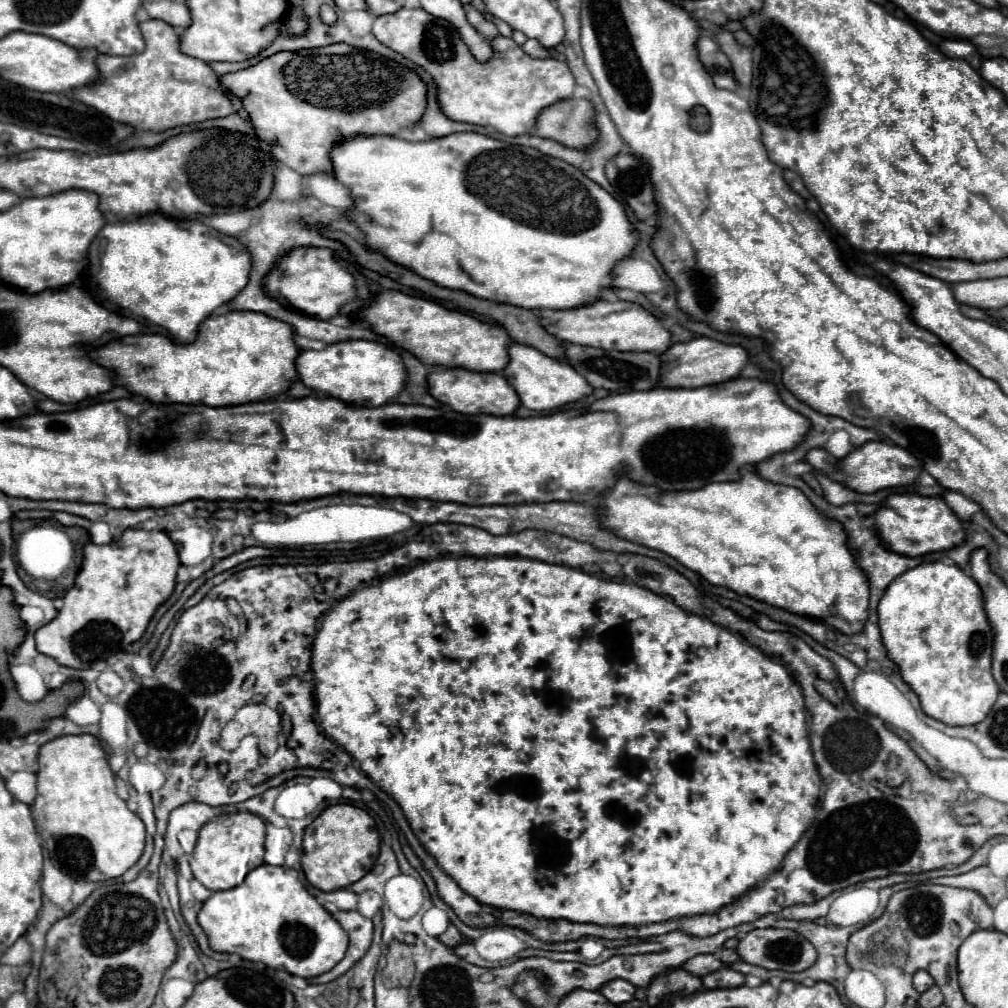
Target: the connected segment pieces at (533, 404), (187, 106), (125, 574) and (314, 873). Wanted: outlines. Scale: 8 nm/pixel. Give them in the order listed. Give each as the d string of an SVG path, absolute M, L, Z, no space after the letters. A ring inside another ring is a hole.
M513 343L509 347L509 357L511 357L511 361L509 361L507 369L503 371L503 377L507 377L507 381L511 381L511 385L519 393L521 405L525 405L527 409L551 411L551 409L559 409L567 403L581 401L593 393L593 387L587 383L587 379L583 375L575 373L575 369L571 365L555 361L555 359L539 353L537 349Z
M149 19L141 23L141 33L145 37L145 51L133 57L111 57L97 55L97 65L101 79L93 85L77 89L79 101L85 105L95 105L99 113L115 117L143 131L165 131L179 125L191 125L205 119L225 117L237 113L243 103L219 83L219 75L209 67L209 63L185 55L179 49L179 33L165 21Z
M127 529L117 541L109 545L95 545L95 543L85 545L81 571L75 579L75 587L69 589L67 595L63 597L65 601L63 609L51 623L43 625L35 633L37 651L47 657L53 657L59 665L73 669L87 669L95 661L105 661L107 657L123 651L127 645L143 637L157 607L171 597L179 565L181 561L177 549L165 531Z
M337 803L329 805L303 835L303 871L307 881L321 891L335 891L349 887L371 871L379 855L379 833L375 821L365 809Z

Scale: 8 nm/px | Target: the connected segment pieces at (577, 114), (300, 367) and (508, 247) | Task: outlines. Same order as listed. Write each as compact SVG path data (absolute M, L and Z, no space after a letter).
M567 99L547 109L537 119L535 135L555 139L567 147L583 149L597 139L595 109L589 99Z
M341 341L323 351L303 351L297 357L297 371L301 381L313 391L371 407L397 399L407 383L407 369L401 355L379 341Z
M453 133L441 139L431 139L421 143L405 141L399 137L381 137L381 135L353 137L351 141L343 141L335 145L335 149L331 151L331 161L335 169L335 179L347 185L355 197L355 209L351 211L351 219L365 233L369 249L381 251L387 259L415 271L425 279L435 281L441 287L463 289L481 299L509 303L525 309L577 309L585 305L593 305L595 301L601 299L601 291L611 289L611 281L613 281L611 273L615 263L631 257L639 241L639 231L635 231L631 221L627 219L625 207L615 197L611 197L603 187L599 187L595 181L585 177L577 167L561 159L543 155L537 149L509 145L505 141L497 141L479 133Z

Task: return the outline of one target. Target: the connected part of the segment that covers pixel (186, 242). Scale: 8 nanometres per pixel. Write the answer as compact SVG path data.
M153 213L153 215L145 215L145 217L139 217L139 219L133 219L133 221L127 221L127 223L107 223L99 233L97 237L93 239L91 243L91 249L89 249L89 287L97 291L99 297L107 297L111 299L115 305L119 305L119 311L127 317L133 317L137 319L139 323L147 325L147 327L163 327L169 331L169 335L173 337L173 341L177 343L193 343L197 339L197 333L199 333L199 325L221 305L229 303L239 291L245 289L245 285L249 283L249 271L251 271L251 255L249 251L239 243L237 237L231 237L231 235L225 235L213 227L207 227L203 225L201 221L173 221L169 217L163 217L159 213Z

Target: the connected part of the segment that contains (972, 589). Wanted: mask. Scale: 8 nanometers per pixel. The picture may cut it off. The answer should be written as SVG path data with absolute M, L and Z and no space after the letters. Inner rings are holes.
M929 561L929 563L921 563L917 565L915 569L909 569L905 571L903 575L899 575L885 591L883 599L879 601L879 627L881 627L881 635L883 635L883 643L885 643L885 649L889 653L889 659L893 659L899 669L901 669L901 677L905 683L911 685L911 689L917 693L919 701L921 701L921 709L937 719L937 721L943 721L947 725L975 725L979 721L983 721L983 717L987 717L987 713L991 711L993 703L997 701L997 695L999 695L999 685L995 683L993 675L991 675L991 651L993 651L993 629L989 625L989 619L987 619L987 613L985 613L985 601L983 601L983 593L981 593L981 587L977 585L977 581L967 575L959 565L947 565L943 561Z

